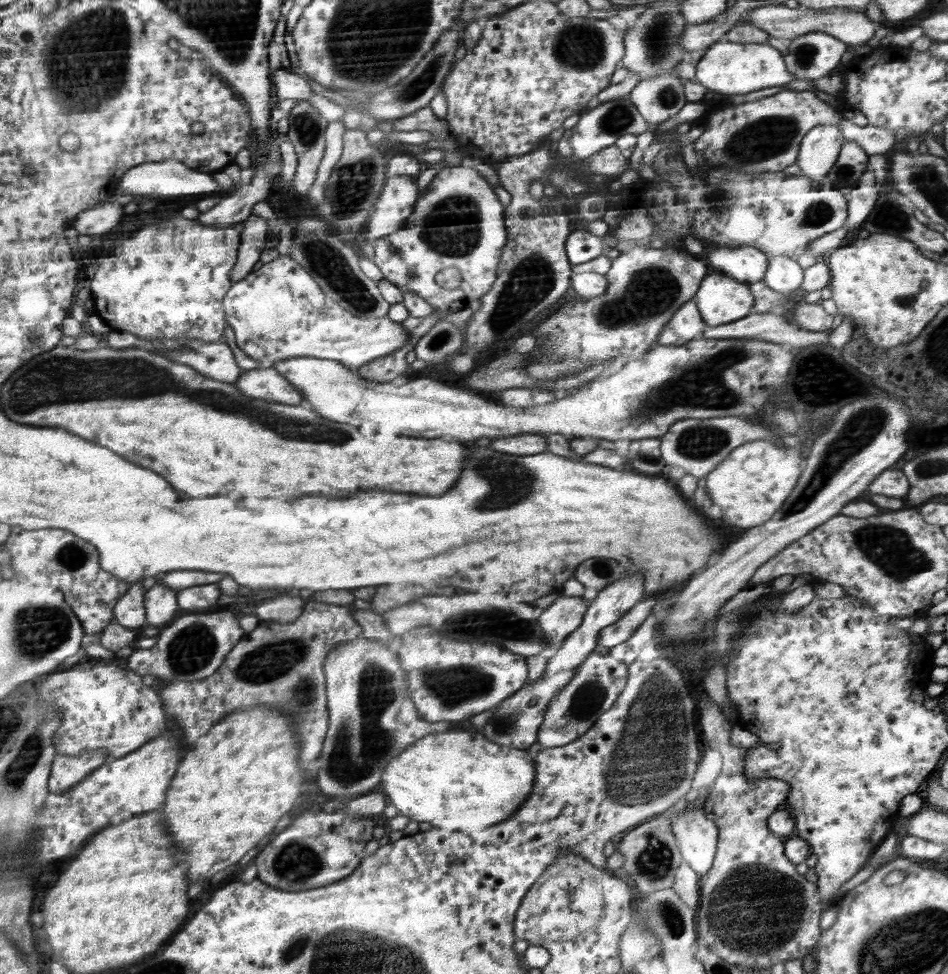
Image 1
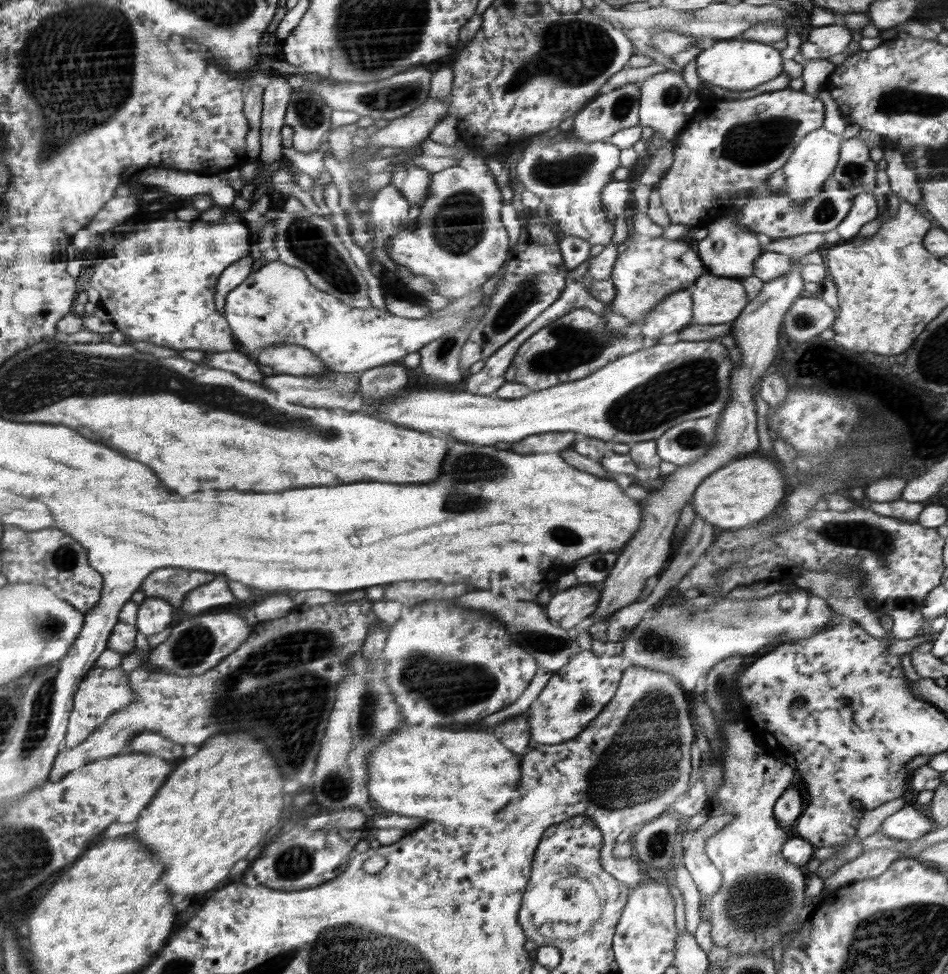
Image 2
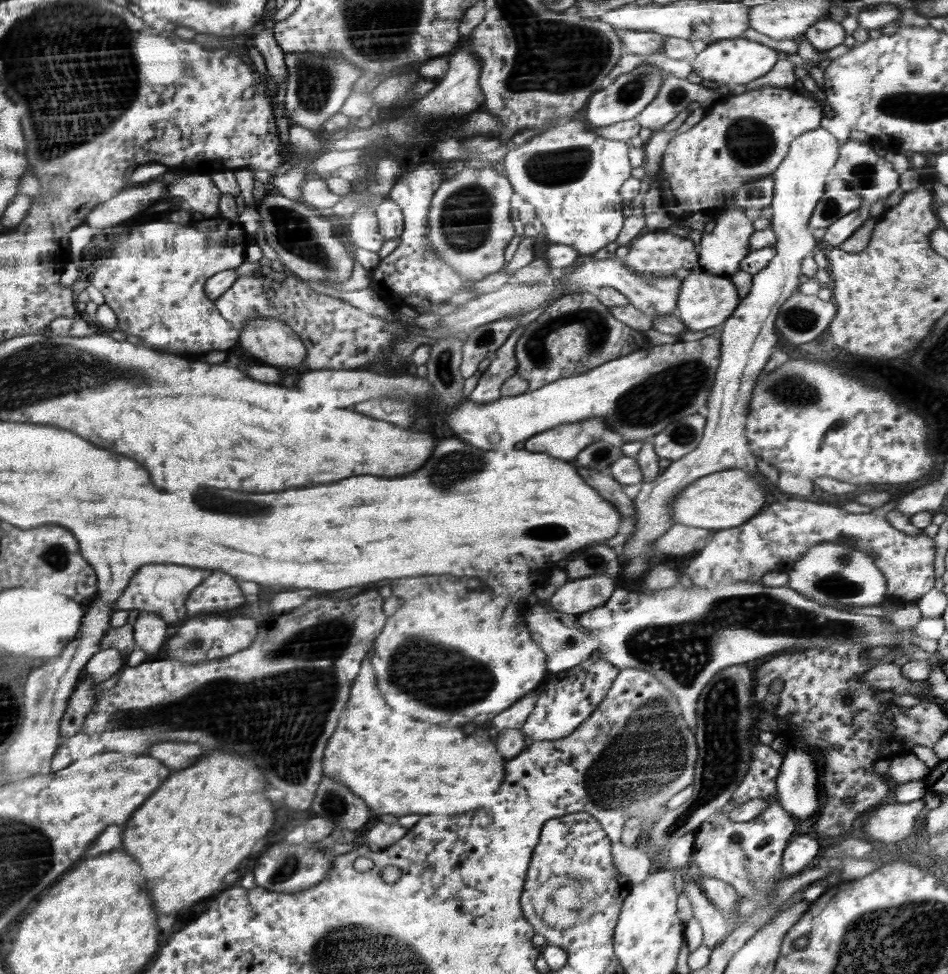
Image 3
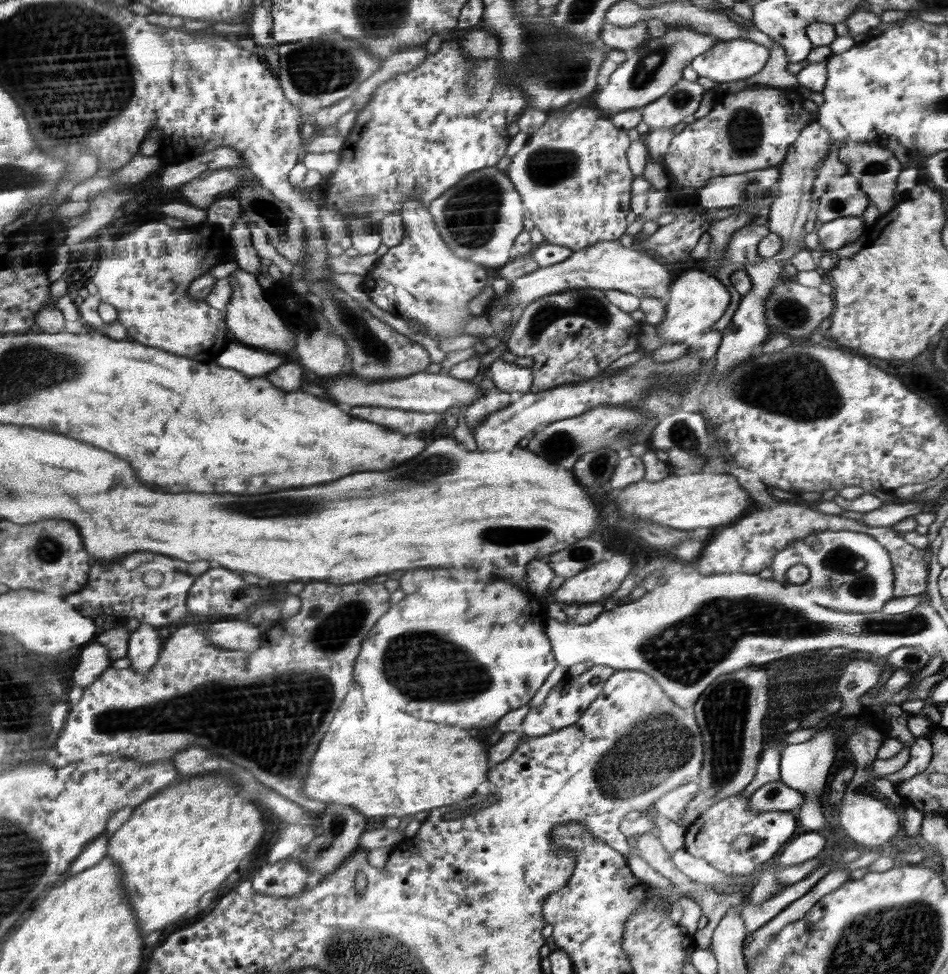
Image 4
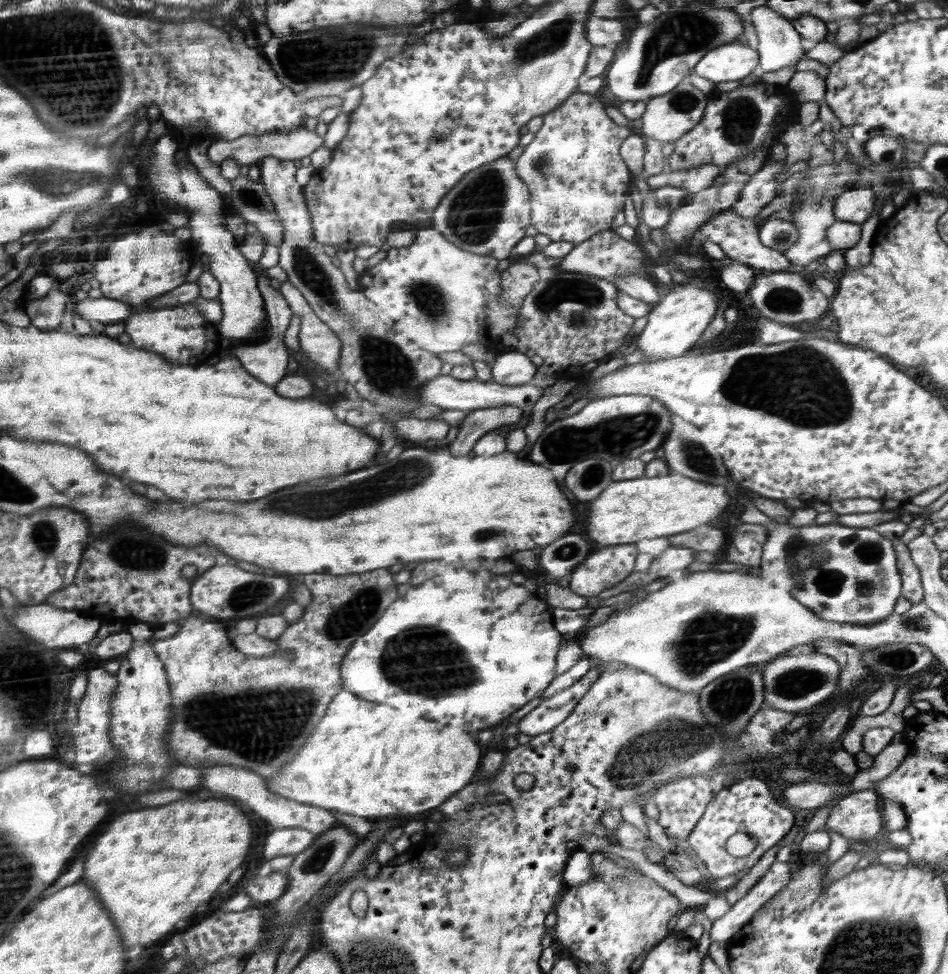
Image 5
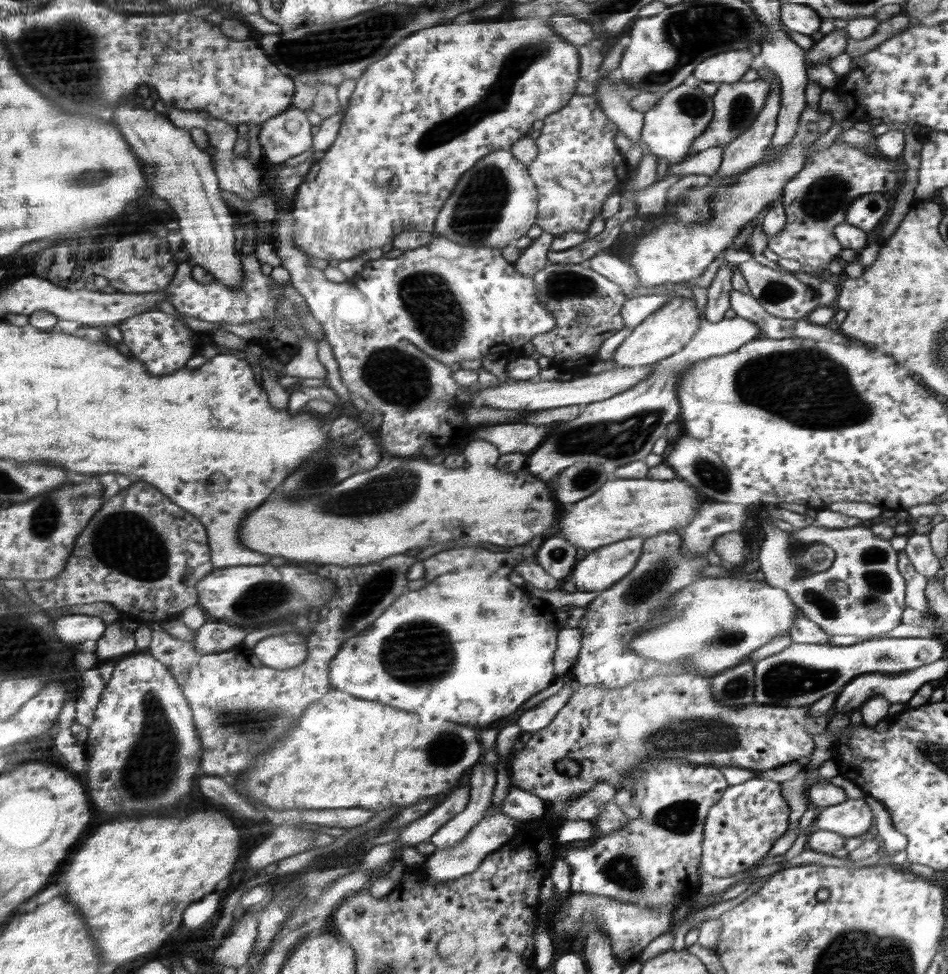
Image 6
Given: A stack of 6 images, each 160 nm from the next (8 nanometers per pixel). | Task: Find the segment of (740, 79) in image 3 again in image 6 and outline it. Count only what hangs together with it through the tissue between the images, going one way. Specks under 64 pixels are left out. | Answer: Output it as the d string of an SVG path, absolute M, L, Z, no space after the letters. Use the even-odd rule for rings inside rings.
M731 50L711 56L692 71L692 75L703 82L734 83L748 72L752 54L746 50Z

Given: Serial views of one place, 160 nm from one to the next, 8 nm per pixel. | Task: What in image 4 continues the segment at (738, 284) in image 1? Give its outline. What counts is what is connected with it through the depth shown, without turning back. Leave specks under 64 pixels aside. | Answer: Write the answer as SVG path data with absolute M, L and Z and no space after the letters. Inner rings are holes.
M700 268L686 271L679 276L670 285L667 295L669 296L667 312L663 321L656 325L660 338L664 340L663 344L688 342L688 338L706 332L716 320L722 318L722 314L730 304L730 292L726 290L726 286L718 278L712 278L712 274Z

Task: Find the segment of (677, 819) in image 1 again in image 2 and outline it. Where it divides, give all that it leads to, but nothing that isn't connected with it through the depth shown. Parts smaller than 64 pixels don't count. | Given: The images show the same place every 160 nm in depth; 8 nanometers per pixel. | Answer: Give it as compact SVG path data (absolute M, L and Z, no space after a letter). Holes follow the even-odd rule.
M733 814L709 816L704 824L693 830L691 839L684 847L682 858L684 866L705 899L718 892L722 884L722 873L706 854L706 841L722 830L733 818Z

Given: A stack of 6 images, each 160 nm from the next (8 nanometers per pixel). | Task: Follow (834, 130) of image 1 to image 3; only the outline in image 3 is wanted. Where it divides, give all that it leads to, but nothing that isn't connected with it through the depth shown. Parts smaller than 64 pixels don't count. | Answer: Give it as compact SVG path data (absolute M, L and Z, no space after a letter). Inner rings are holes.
M821 126L805 132L792 143L785 159L772 174L775 191L770 207L773 210L772 231L778 238L774 246L776 254L764 270L753 275L748 296L742 300L733 316L725 320L721 332L718 333L721 338L721 362L714 375L708 416L698 447L680 460L673 461L650 484L642 484L640 494L634 498L636 530L628 538L624 552L620 554L621 562L624 562L620 575L628 580L638 576L644 578L644 574L648 572L648 552L652 550L652 544L672 526L674 520L668 514L670 506L688 484L706 474L712 475L714 472L732 468L738 468L742 472L754 472L754 476L758 476L756 460L745 437L751 398L755 384L767 367L774 346L778 344L774 320L777 320L783 304L800 286L802 258L806 258L806 254L810 254L816 246L814 236L808 232L808 222L817 208L816 202L825 194L826 179L830 168L839 159L840 145L833 133Z

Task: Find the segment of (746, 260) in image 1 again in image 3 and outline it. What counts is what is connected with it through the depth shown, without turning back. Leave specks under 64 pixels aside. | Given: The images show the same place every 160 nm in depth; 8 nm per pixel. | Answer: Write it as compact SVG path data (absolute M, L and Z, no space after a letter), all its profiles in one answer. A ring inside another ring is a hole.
M727 205L723 211L716 213L715 227L712 232L702 232L699 242L700 269L713 275L729 277L738 272L741 269L740 261L744 260L750 251L750 237L754 231L753 222L747 217L742 206Z

